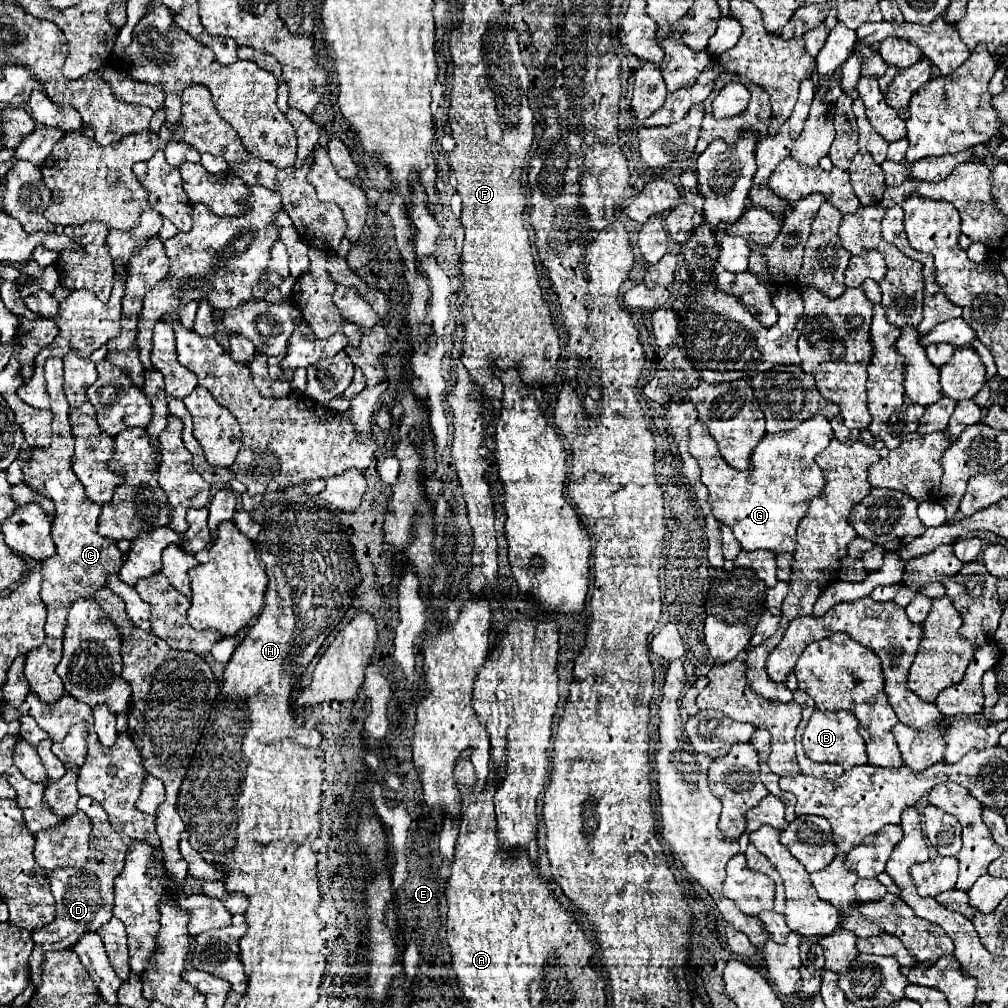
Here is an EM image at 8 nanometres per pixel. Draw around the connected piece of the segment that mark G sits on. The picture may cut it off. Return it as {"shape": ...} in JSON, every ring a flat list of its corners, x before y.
{"shape":[[815,415,795,429,767,433,751,453,751,467,739,471,723,459,707,427,697,421,689,429,689,453,701,467,701,481,709,489,713,517,731,527,741,549,793,553,795,527,825,483,821,467,815,463,815,455,823,451,831,439,831,425,823,415]]}

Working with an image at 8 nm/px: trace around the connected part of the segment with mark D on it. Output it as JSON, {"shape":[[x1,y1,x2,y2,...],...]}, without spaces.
{"shape":[[81,797,79,809,93,823,93,831,91,831,91,839,89,839,91,855,89,855,89,861,85,863,85,867,81,867,79,871,63,869,63,871,53,871,49,877,51,879,51,893,53,893,55,903,57,903,57,915,55,915,53,923,37,927,33,931,33,941,37,947,31,953,29,967,31,967,31,983,35,985,35,989,43,983,41,981,41,973,43,973,41,965,43,965,45,953,75,947,77,941,85,933,97,931,103,923,107,923,113,917,111,915,111,911,113,911,113,881,125,867,127,851,137,843,111,827,107,813,103,811,103,807,99,807,99,803,95,803,95,799]]}

